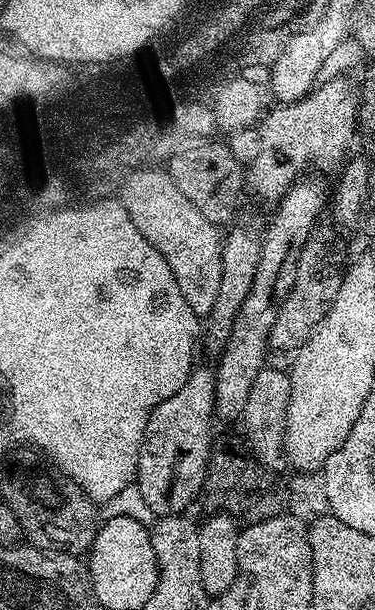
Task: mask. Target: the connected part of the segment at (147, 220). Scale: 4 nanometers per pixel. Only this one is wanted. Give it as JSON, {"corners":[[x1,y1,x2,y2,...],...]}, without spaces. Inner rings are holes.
{"corners":[[146,169,134,175,133,181,120,191,120,202,124,203,131,221,135,221,135,229,139,229,139,233,159,249,167,265,171,265,179,293,183,293,183,301,191,305,191,313,199,317,209,315,223,273,223,235,217,232,220,231,218,224,207,221,207,217,203,217,203,213,199,213,183,193,177,195,179,189,175,181,164,170]]}

